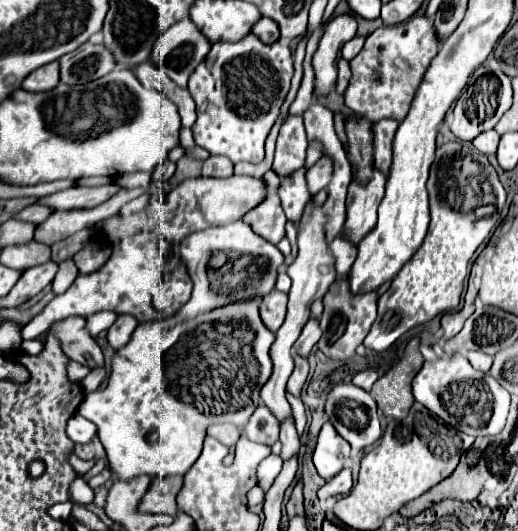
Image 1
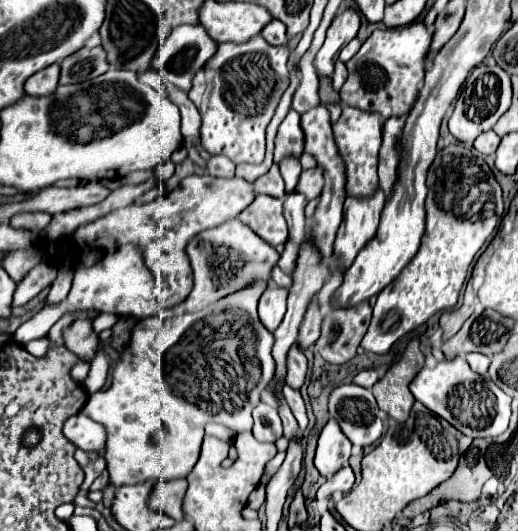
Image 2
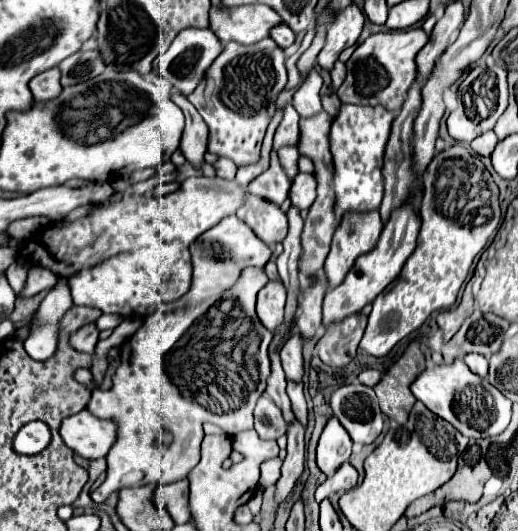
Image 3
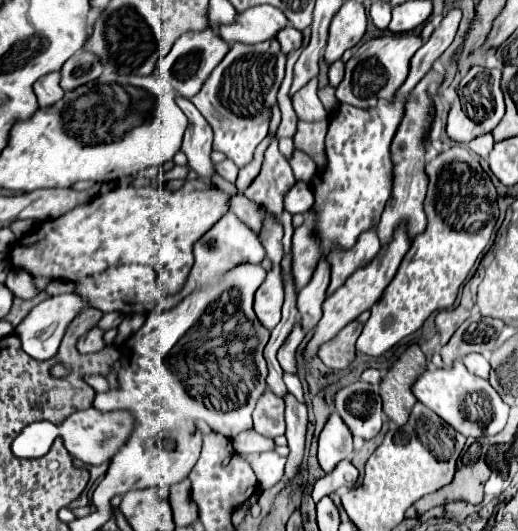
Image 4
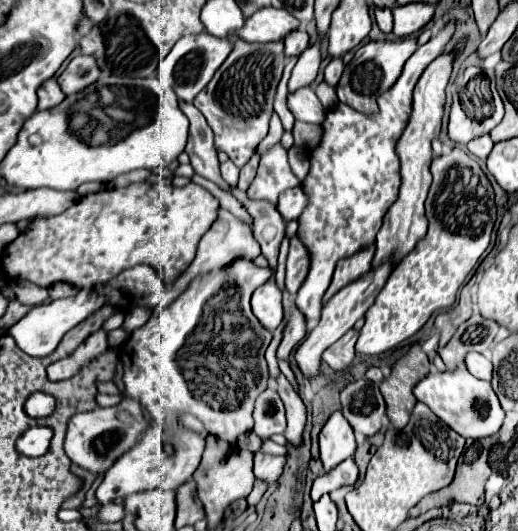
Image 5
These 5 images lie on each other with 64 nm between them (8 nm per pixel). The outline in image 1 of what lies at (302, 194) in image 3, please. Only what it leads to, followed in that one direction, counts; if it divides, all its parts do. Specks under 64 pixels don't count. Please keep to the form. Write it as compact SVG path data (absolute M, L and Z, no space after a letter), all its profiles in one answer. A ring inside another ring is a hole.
M322 156L312 168L308 168L308 190L312 196L316 196L330 180L330 174L332 174L332 162Z

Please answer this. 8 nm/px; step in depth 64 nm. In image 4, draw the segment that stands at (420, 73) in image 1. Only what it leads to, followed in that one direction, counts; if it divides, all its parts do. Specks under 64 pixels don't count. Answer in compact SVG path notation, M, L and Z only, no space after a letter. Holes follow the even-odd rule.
M392 34L364 42L346 62L346 74L336 88L336 98L358 108L372 108L380 98L392 100L400 84L406 80L410 58L422 44L422 38L416 34Z

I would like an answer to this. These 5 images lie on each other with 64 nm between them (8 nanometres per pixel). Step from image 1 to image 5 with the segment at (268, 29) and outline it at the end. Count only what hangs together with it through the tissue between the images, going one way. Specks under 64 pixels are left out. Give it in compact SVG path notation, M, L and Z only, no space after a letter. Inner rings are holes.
M294 30L284 38L284 54L286 56L300 56L304 48L308 48L310 36L306 30Z

